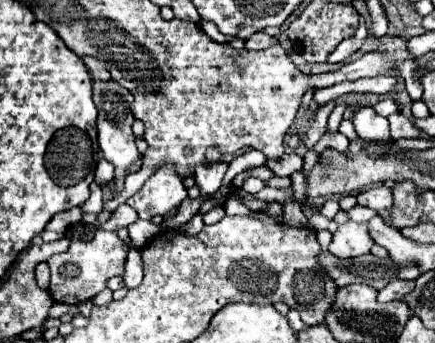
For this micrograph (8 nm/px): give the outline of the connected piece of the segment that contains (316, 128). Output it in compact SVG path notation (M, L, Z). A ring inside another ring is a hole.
M332 101L326 103L326 105L322 105L322 107L318 107L318 111L314 115L314 121L312 121L312 125L310 125L310 129L308 129L308 133L304 135L304 141L302 141L306 149L314 149L316 143L320 141L320 137L324 135L326 121L328 121L328 115L332 113L332 109L334 109Z

